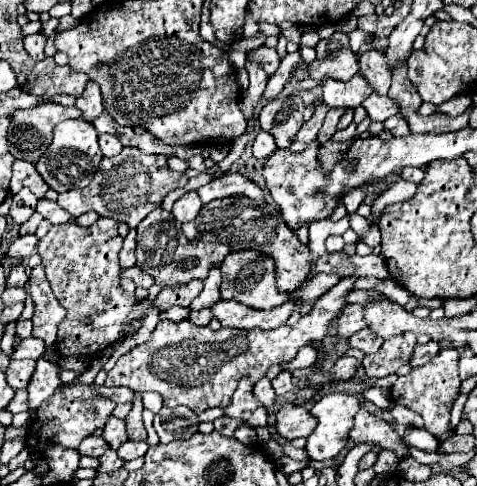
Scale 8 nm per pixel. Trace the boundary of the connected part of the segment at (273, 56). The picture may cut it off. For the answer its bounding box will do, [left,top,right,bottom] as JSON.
[250,46,280,76]

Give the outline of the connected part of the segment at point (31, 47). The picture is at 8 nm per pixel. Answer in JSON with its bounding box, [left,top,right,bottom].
[24,32,46,60]

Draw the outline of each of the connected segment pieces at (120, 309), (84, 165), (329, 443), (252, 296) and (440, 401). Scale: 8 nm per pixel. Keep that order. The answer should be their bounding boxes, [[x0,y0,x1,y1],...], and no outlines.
[[38,218,202,358],[36,120,104,192],[304,392,358,462],[220,250,290,310],[390,348,460,440]]

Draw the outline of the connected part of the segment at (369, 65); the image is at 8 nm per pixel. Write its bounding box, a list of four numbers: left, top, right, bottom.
[360,52,392,94]

